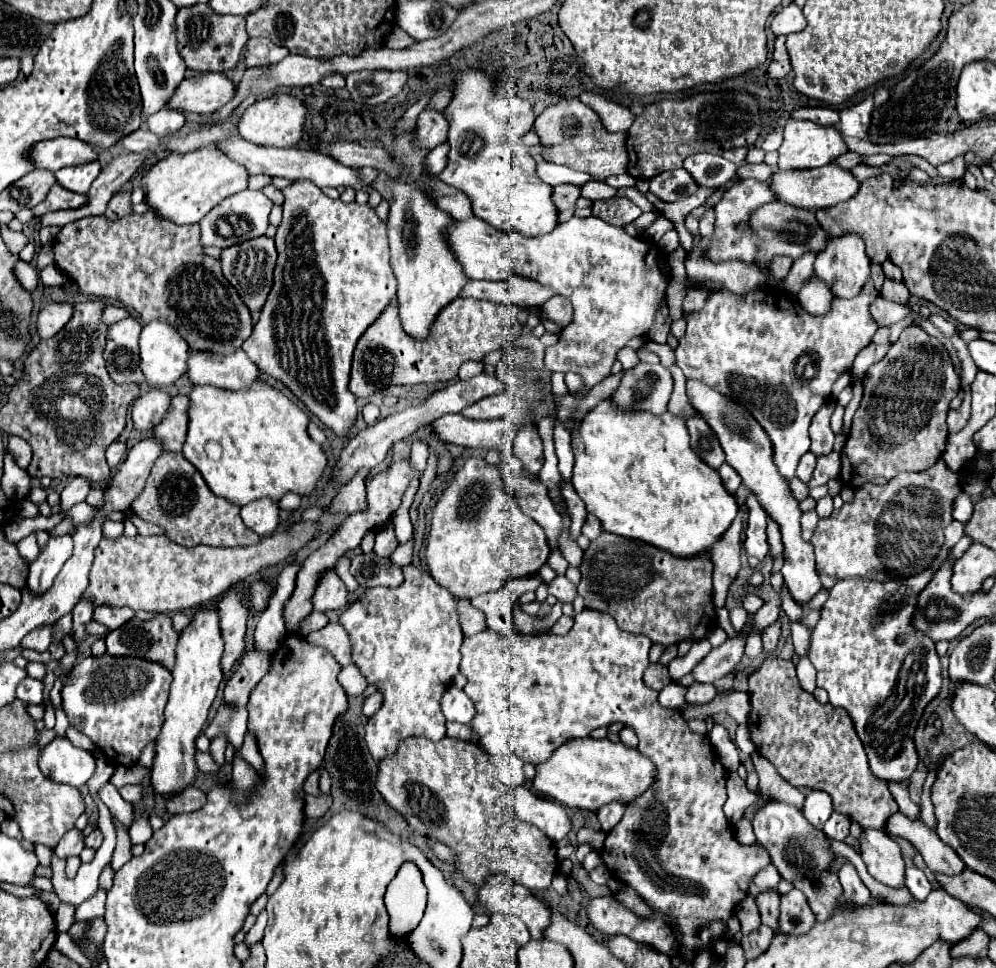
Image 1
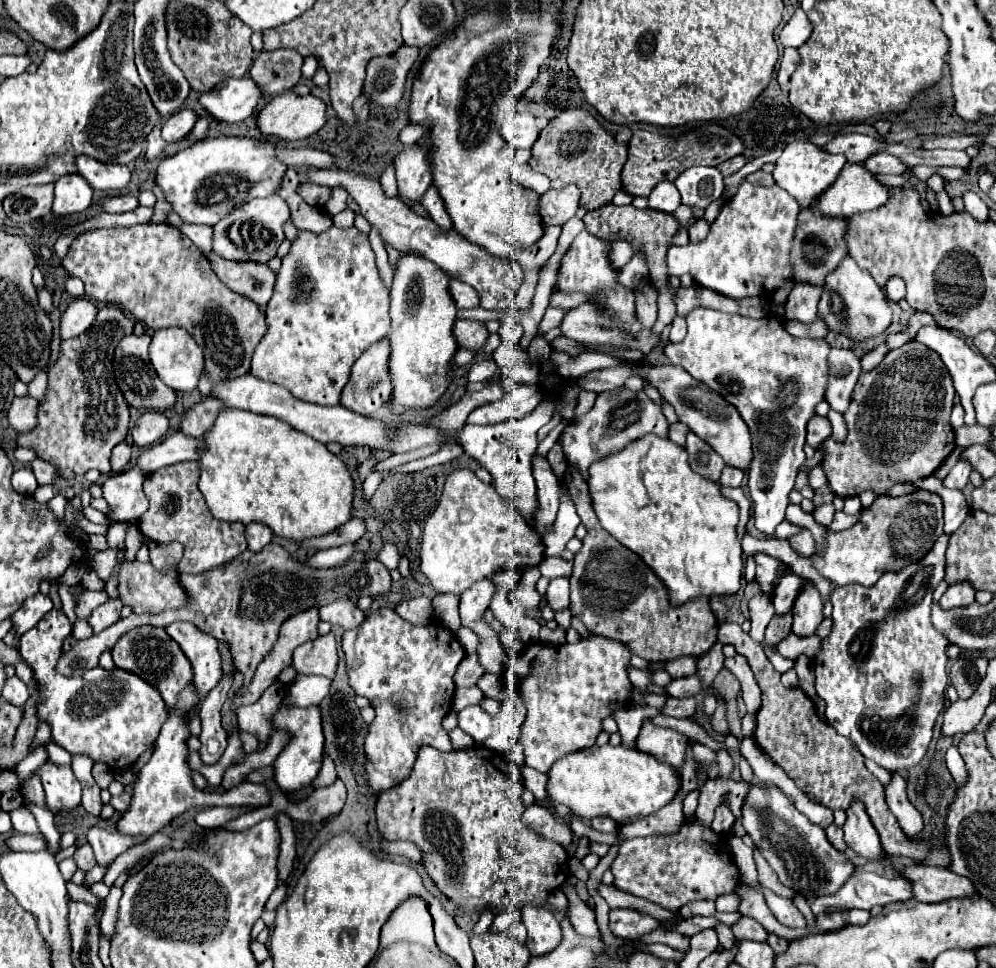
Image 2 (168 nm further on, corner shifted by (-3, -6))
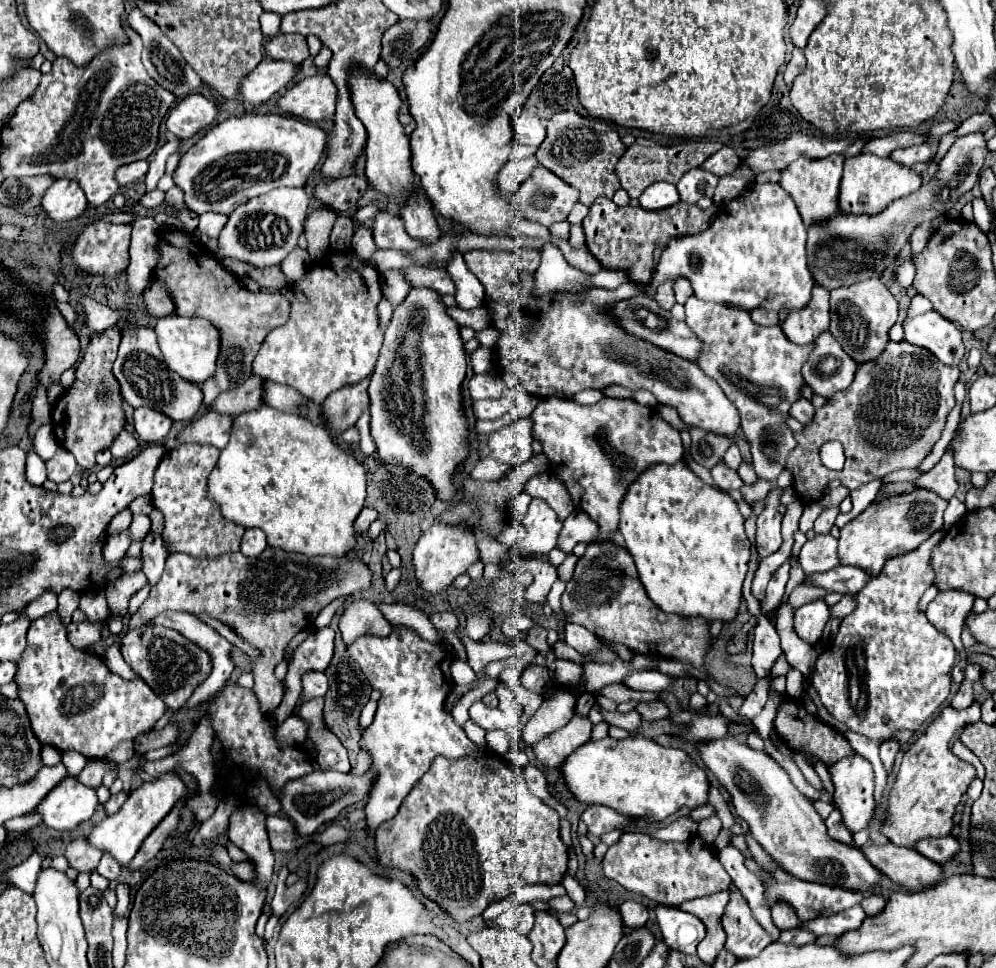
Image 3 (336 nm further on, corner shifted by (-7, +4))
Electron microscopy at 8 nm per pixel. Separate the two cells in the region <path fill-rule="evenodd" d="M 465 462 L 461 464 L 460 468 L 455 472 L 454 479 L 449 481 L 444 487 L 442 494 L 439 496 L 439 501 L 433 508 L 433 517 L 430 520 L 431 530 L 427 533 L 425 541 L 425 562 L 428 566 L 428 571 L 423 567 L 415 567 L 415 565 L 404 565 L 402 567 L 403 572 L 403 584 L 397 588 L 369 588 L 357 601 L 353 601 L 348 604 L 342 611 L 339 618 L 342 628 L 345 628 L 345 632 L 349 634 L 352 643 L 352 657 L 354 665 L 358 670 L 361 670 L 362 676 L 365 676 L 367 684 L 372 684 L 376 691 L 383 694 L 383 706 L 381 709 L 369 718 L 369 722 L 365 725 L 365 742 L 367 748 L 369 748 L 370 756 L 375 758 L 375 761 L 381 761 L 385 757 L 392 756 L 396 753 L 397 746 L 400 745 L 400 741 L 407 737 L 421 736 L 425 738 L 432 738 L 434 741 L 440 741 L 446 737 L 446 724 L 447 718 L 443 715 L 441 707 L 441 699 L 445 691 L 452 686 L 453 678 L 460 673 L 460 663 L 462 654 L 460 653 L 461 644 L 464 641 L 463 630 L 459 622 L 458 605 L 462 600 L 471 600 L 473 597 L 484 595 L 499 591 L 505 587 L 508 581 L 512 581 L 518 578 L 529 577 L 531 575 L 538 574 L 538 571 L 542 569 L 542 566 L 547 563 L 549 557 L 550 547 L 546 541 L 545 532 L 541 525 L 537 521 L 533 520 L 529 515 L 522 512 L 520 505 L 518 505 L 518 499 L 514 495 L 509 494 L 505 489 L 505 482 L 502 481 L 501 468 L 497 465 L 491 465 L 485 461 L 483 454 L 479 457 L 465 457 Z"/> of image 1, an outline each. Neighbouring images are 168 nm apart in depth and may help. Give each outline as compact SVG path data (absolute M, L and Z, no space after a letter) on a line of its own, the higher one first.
M465 457L465 462L455 472L454 479L444 487L439 501L433 508L430 520L431 530L425 541L425 562L428 572L438 584L444 585L450 593L462 600L499 591L508 581L538 574L547 563L550 547L545 532L537 521L522 512L518 499L509 494L502 481L501 468L479 457Z
M410 564L404 565L401 570L404 575L402 585L399 585L397 588L369 588L364 596L348 604L339 618L339 623L341 623L342 628L345 628L345 632L349 634L352 643L354 665L357 666L358 670L361 670L362 676L365 676L365 680L367 680L367 684L372 684L376 688L376 691L383 694L383 706L381 706L381 709L379 709L373 717L369 718L369 722L365 725L365 742L367 748L369 748L370 756L373 756L375 761L378 762L396 753L400 741L407 737L421 736L432 738L434 741L440 741L440 739L446 737L446 724L448 722L442 712L441 699L445 691L452 686L455 675L460 673L460 663L462 659L460 647L464 641L464 634L463 630L461 630L458 612L458 605L462 602L462 598L453 596L453 593L449 592L449 589L446 589L444 585L438 584L438 581L435 581L430 572L424 570L423 567L418 568Z

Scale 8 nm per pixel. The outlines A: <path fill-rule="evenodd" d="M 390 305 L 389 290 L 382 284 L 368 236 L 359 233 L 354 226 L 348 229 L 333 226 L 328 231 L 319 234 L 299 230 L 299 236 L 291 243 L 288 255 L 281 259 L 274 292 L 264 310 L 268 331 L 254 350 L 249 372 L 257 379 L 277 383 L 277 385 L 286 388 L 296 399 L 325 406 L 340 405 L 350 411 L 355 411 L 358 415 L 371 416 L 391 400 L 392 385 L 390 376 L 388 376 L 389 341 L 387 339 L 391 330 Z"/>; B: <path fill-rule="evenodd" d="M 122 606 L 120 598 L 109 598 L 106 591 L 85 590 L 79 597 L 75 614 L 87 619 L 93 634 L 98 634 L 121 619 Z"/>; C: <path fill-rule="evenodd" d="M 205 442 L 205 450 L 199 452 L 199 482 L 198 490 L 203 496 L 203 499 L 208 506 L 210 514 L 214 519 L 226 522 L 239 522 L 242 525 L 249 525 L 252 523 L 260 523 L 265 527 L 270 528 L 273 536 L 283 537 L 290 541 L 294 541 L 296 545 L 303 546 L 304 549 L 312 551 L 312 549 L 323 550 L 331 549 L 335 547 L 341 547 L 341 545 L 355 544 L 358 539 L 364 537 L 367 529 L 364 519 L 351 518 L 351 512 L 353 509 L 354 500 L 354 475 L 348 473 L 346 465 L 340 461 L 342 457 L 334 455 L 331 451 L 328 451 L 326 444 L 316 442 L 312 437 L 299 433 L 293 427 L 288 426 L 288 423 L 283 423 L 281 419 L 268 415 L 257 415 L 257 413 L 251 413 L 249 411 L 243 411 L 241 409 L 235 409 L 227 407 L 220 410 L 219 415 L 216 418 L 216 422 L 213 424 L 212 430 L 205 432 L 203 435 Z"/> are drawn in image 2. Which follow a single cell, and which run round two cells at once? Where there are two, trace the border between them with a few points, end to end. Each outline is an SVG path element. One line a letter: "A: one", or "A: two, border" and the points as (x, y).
A: two, border (386, 338), (381, 338), (374, 342), (353, 363), (349, 378), (341, 390), (339, 404)
B: two, border (109, 598), (96, 606), (88, 615), (88, 619)
C: two, border (351, 518), (331, 532), (318, 537), (308, 538), (303, 545)

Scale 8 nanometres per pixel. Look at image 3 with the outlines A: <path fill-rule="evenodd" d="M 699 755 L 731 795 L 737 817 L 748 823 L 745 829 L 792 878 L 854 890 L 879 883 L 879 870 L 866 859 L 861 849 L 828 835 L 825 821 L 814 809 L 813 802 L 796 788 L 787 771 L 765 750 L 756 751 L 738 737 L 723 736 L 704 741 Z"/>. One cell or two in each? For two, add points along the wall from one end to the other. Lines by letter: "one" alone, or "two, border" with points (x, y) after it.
A: one

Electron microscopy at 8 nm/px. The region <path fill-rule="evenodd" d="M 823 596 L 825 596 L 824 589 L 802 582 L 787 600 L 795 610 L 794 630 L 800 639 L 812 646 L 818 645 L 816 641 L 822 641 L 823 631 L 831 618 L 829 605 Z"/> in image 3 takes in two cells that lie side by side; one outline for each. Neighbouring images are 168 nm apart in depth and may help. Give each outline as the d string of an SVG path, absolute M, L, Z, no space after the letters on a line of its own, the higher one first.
M802 582L801 585L799 584L794 591L792 591L792 594L789 595L787 602L795 610L799 609L806 603L823 598L823 596L825 596L824 589L807 585L806 582Z
M819 598L795 609L794 630L800 639L816 646L816 641L822 641L823 631L830 618L829 605L824 598Z

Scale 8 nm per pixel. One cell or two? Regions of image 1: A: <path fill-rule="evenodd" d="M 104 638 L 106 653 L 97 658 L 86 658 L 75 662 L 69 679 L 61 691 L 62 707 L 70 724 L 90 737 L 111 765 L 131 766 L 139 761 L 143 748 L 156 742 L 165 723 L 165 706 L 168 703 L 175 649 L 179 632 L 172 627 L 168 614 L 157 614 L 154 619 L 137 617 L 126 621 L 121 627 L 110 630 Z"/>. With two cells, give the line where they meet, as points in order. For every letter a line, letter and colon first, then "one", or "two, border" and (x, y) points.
A: two, border (106, 651), (108, 654), (115, 656), (139, 656), (152, 660), (163, 664), (171, 672)

